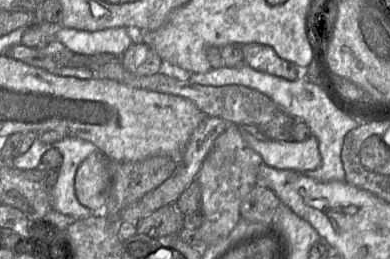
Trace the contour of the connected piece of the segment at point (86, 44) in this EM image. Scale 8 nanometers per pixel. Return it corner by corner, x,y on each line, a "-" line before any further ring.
72,28
58,30
55,40
78,54
111,54
121,57
133,44
127,28
108,28
99,31
84,31

